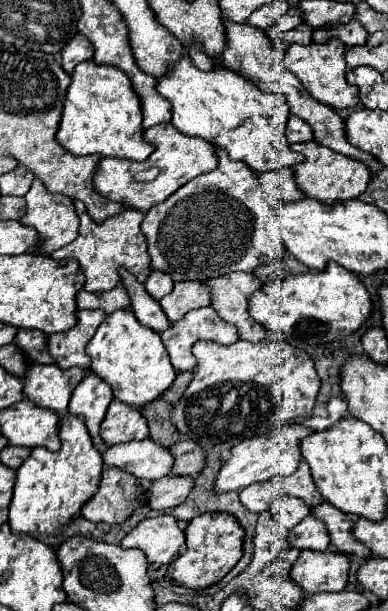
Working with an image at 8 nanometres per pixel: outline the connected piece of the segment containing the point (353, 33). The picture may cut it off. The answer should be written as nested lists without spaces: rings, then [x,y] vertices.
[[[351,20],[343,26],[335,26],[335,28],[319,28],[319,30],[329,30],[329,34],[333,36],[339,36],[341,42],[351,48],[351,46],[363,46],[367,42],[367,32],[363,28],[361,22],[357,20]]]

